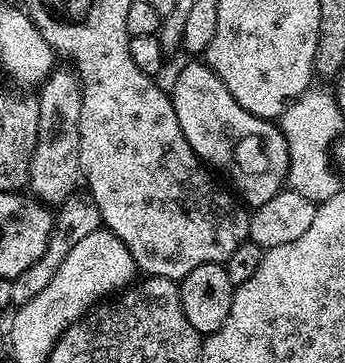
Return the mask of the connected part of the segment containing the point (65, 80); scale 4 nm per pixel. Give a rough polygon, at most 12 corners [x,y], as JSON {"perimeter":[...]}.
{"perimeter":[[58,66],[37,93],[28,188],[61,206],[80,184],[82,83]]}

